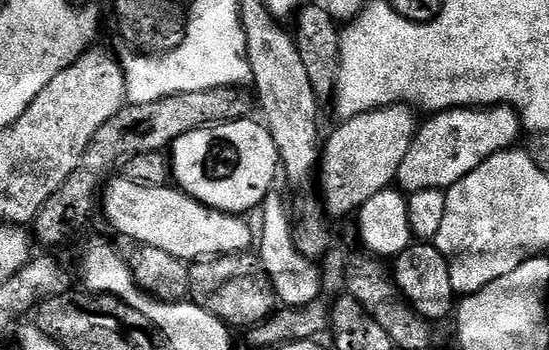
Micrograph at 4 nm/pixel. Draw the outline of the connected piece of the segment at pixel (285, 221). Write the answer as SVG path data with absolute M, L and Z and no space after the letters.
M270 193L264 198L260 215L260 231L258 227L258 254L260 264L272 282L272 288L277 300L284 307L305 307L321 298L320 290L324 287L324 279L320 276L319 262L302 257L296 248L294 234L294 219L290 207L284 204L284 199L277 193Z

